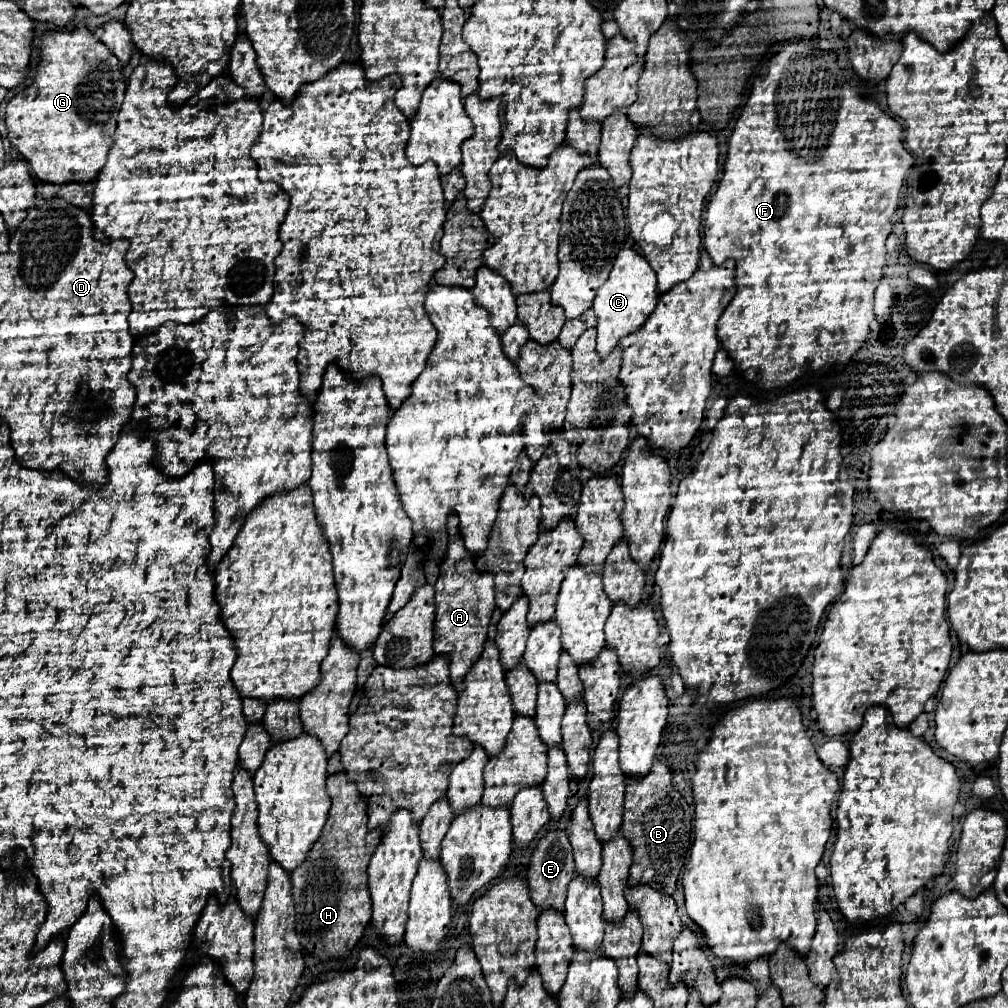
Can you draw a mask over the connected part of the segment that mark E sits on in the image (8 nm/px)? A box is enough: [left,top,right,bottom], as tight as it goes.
[528,830,574,910]

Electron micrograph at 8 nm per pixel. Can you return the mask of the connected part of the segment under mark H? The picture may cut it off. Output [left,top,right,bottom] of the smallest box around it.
[292,772,382,960]

